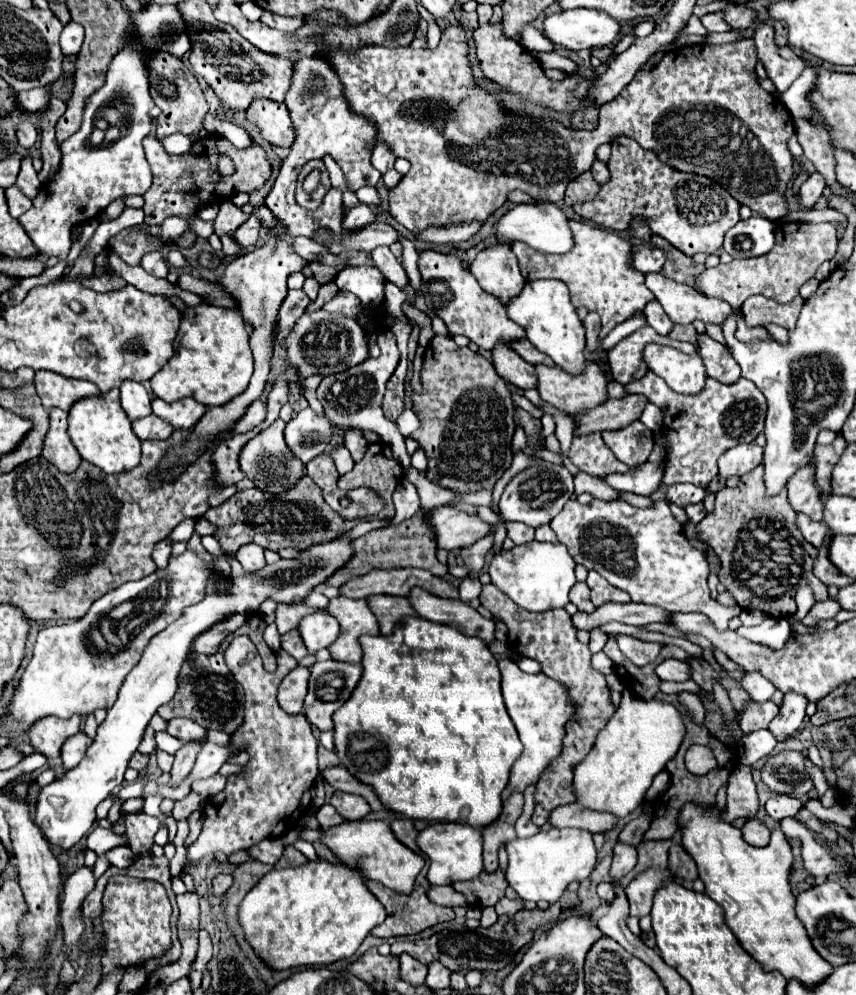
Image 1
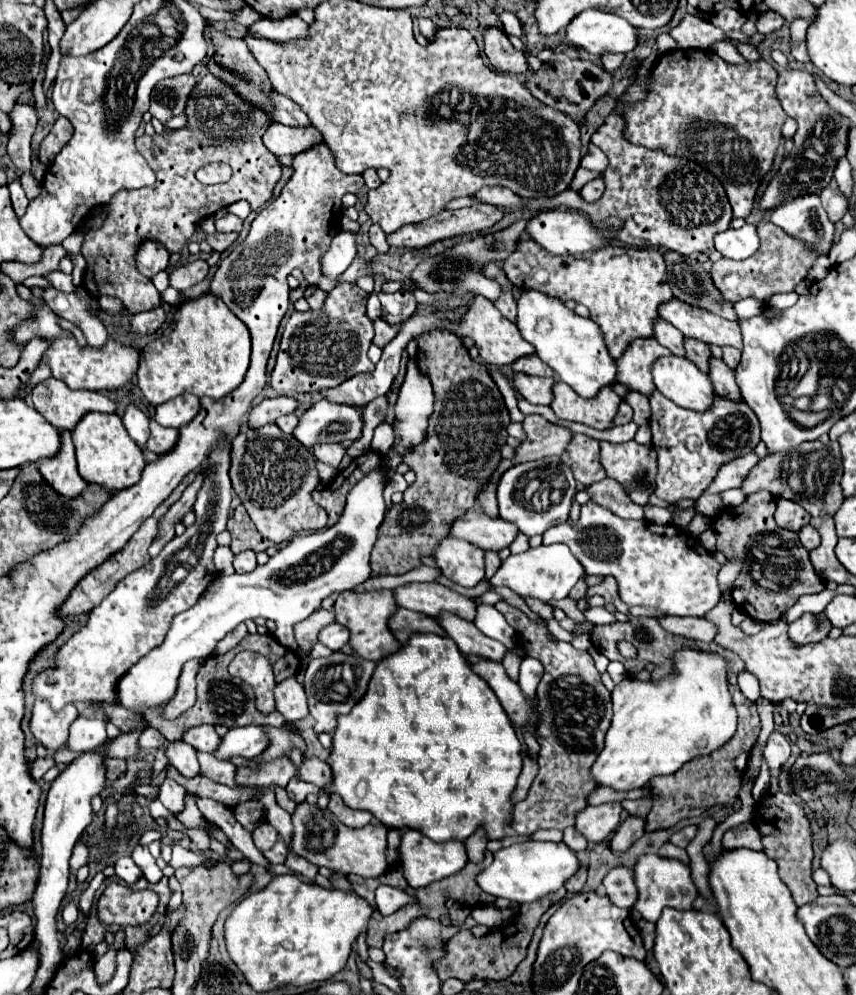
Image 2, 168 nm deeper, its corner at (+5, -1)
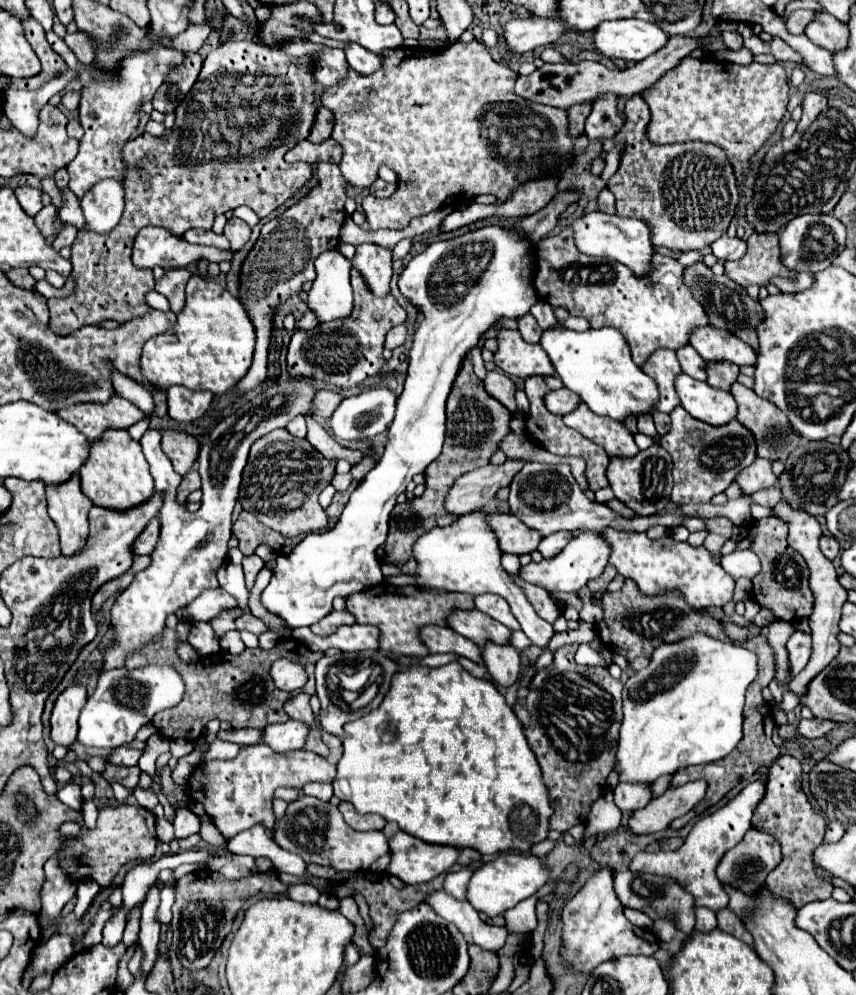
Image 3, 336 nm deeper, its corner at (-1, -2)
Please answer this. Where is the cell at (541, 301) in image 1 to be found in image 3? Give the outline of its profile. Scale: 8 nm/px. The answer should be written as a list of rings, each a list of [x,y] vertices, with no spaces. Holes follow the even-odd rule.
[[[553,326],[553,330],[543,330],[539,344],[547,352],[563,384],[577,392],[595,414],[625,420],[629,416],[651,412],[657,402],[657,384],[643,374],[641,368],[637,368],[631,360],[629,346],[615,328],[589,328],[587,332],[573,332],[563,326]]]

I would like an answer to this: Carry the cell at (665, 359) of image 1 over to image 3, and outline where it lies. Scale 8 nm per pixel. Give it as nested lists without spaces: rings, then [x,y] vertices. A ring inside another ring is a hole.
[[[677,374],[675,390],[679,394],[681,406],[697,420],[703,420],[713,426],[727,424],[737,414],[735,398],[725,392],[709,386],[707,382],[697,382],[687,374]]]

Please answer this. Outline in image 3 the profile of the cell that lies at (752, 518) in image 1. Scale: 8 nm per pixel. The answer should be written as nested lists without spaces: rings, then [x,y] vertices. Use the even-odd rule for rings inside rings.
[[[767,516],[761,520],[755,520],[749,526],[749,536],[753,536],[751,550],[759,556],[763,568],[759,572],[759,578],[753,578],[751,596],[761,606],[767,608],[777,620],[797,620],[807,618],[811,614],[813,594],[809,590],[809,568],[803,560],[803,556],[787,546],[787,524],[775,516]]]

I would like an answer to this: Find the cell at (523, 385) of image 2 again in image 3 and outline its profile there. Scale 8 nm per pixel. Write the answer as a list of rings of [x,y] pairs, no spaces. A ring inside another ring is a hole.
[[[565,386],[559,390],[551,390],[545,396],[545,406],[553,414],[567,414],[567,412],[575,410],[579,402],[581,402],[581,398],[577,398],[577,394],[573,394],[573,390],[569,390]]]

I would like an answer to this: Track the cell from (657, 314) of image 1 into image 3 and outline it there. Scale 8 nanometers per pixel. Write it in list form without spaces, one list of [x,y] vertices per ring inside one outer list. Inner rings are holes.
[[[681,346],[681,350],[677,350],[677,358],[681,364],[681,370],[685,374],[689,374],[691,378],[697,380],[705,380],[705,360],[697,354],[697,350],[693,350],[693,346]]]

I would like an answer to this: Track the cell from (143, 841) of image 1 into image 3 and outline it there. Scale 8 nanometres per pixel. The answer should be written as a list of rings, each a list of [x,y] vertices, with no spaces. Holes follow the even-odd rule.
[[[157,884],[151,886],[147,892],[147,898],[141,908],[141,932],[139,932],[139,944],[145,950],[145,960],[143,960],[143,970],[149,974],[155,962],[157,954],[157,944],[159,944],[159,934],[161,934],[161,922],[157,920],[157,910],[159,910],[159,894],[161,888]]]

